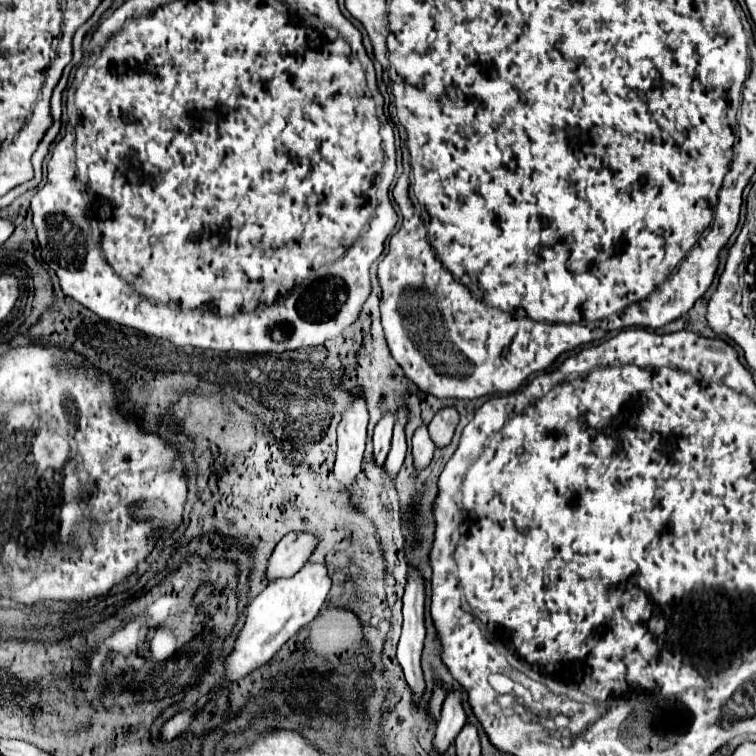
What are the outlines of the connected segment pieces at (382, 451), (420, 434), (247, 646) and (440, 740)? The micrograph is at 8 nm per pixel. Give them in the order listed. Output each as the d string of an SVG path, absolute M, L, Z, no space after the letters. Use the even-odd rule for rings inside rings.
M385 413L385 415L381 417L381 421L375 425L373 449L375 449L375 461L377 461L377 465L383 465L383 463L385 463L385 457L387 457L387 453L389 453L393 421L395 421L395 417L393 417L391 413Z
M421 425L413 439L411 439L411 445L413 445L413 457L415 457L415 467L417 469L423 469L429 465L431 457L433 457L433 451L435 451L435 443L427 431L427 425Z
M305 563L303 569L293 577L273 579L247 609L245 627L239 633L235 647L227 657L225 681L237 681L249 671L267 663L283 647L285 641L289 641L301 627L309 625L319 615L319 609L327 601L329 589L331 577L327 573L325 563Z
M449 691L445 703L443 703L443 711L441 711L441 721L437 723L437 731L435 731L435 751L443 753L449 743L457 737L457 733L461 731L461 727L465 725L465 711L463 711L463 703L461 703L461 693L459 691Z

